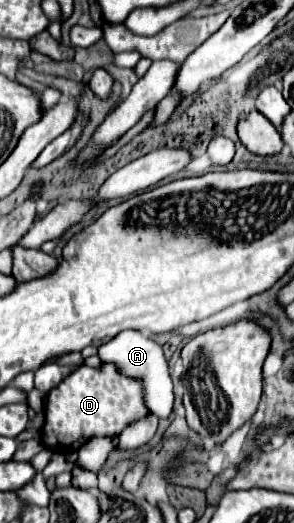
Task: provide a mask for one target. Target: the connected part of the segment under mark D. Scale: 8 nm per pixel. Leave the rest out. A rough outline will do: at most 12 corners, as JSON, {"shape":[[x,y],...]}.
{"shape":[[81,366],[45,400],[43,444],[69,452],[145,416],[115,366]]}

